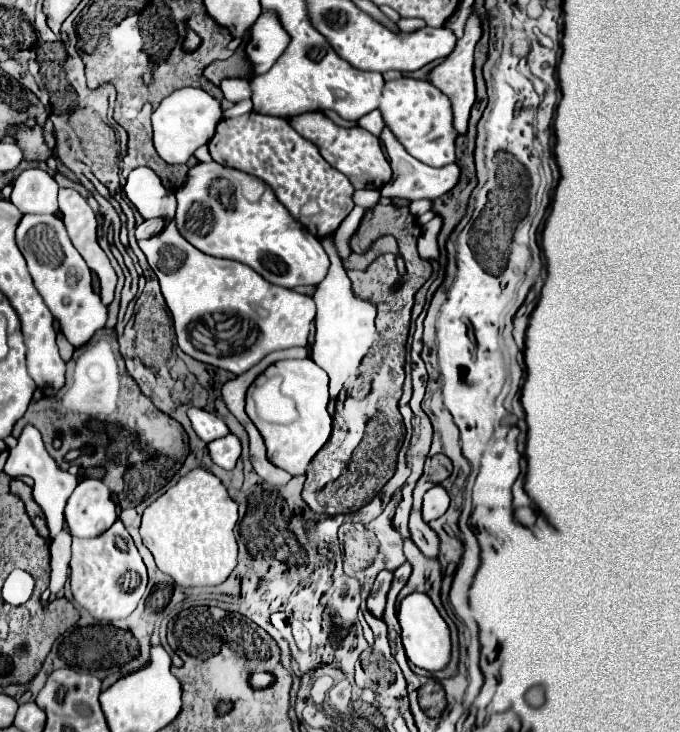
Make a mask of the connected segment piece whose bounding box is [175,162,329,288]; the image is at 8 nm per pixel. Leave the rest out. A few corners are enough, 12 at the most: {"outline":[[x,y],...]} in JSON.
{"outline":[[197,164],[177,228],[283,288],[319,284],[321,242],[259,178]]}

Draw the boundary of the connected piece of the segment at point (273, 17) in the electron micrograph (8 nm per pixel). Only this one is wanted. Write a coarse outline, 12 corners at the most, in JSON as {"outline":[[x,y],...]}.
{"outline":[[273,10],[251,26],[247,56],[255,74],[267,72],[291,36]]}

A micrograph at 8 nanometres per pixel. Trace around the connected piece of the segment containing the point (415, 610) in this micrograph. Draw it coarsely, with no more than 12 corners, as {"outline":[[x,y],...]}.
{"outline":[[427,594],[401,602],[407,658],[439,672],[451,662],[451,632]]}

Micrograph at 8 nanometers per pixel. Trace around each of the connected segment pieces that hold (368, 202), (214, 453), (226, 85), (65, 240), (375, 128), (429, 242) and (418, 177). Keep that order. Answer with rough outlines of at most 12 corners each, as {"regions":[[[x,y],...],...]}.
{"regions":[[[357,190],[353,200],[357,206],[371,210],[378,203],[380,191]],[[237,436],[207,444],[211,460],[233,470],[241,456],[241,442]],[[223,80],[227,100],[239,102],[251,96],[249,80]],[[23,216],[17,246],[65,338],[85,346],[107,306],[57,216]],[[379,110],[365,114],[361,126],[379,136],[383,118]],[[441,216],[422,226],[419,254],[423,260],[439,260],[437,234]],[[383,130],[393,176],[383,198],[419,200],[447,194],[457,164],[431,168]]]}

